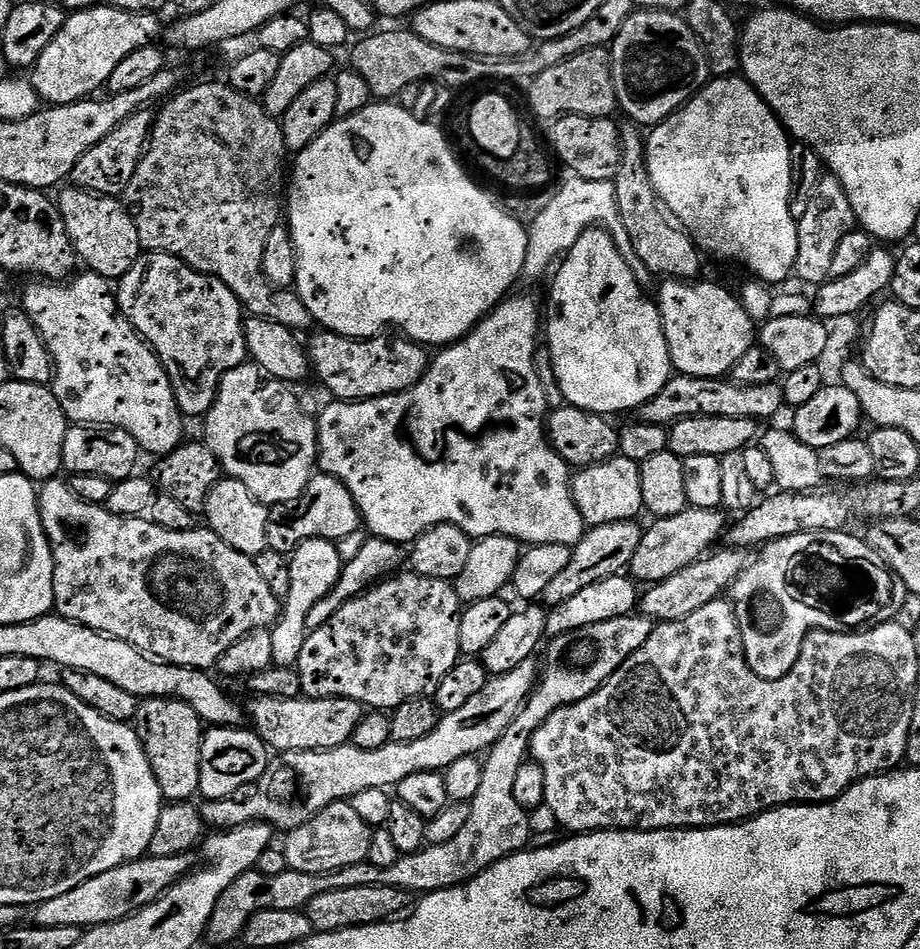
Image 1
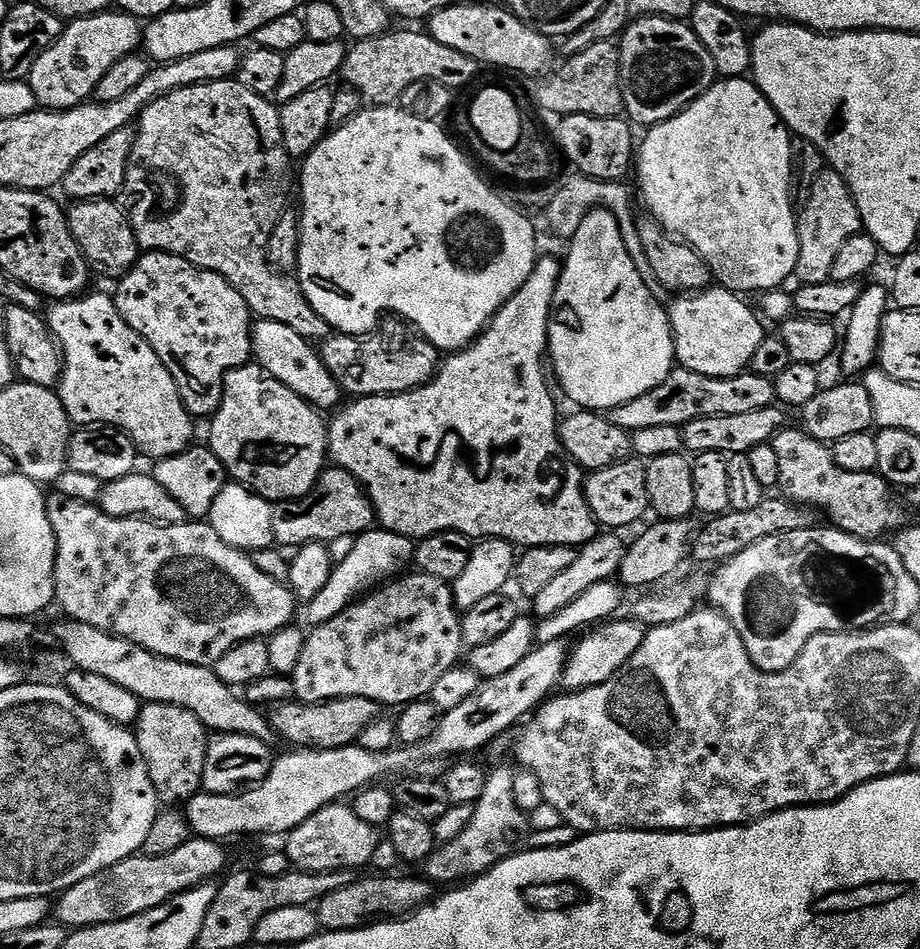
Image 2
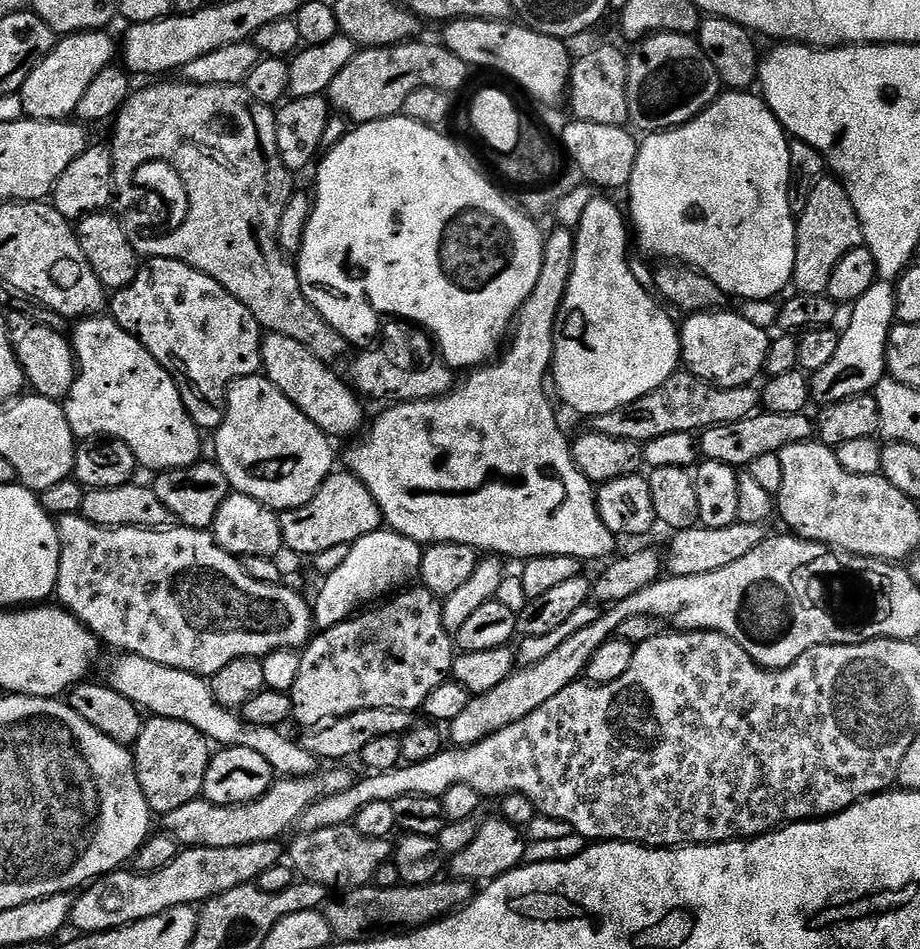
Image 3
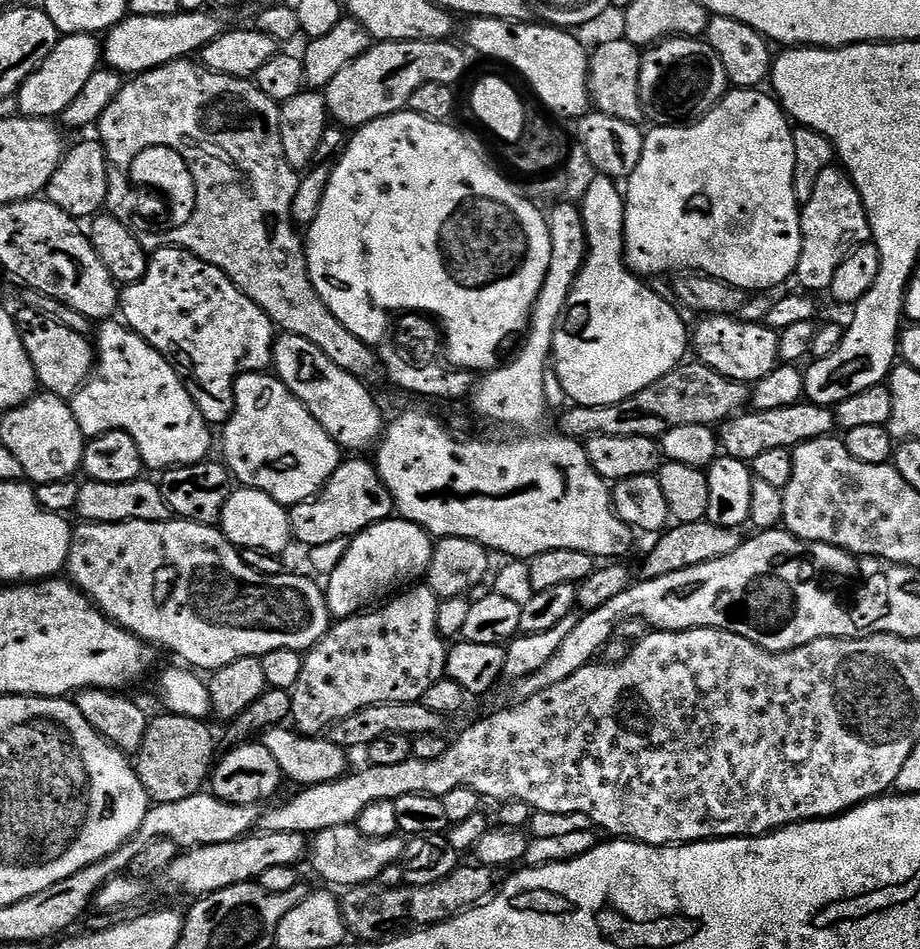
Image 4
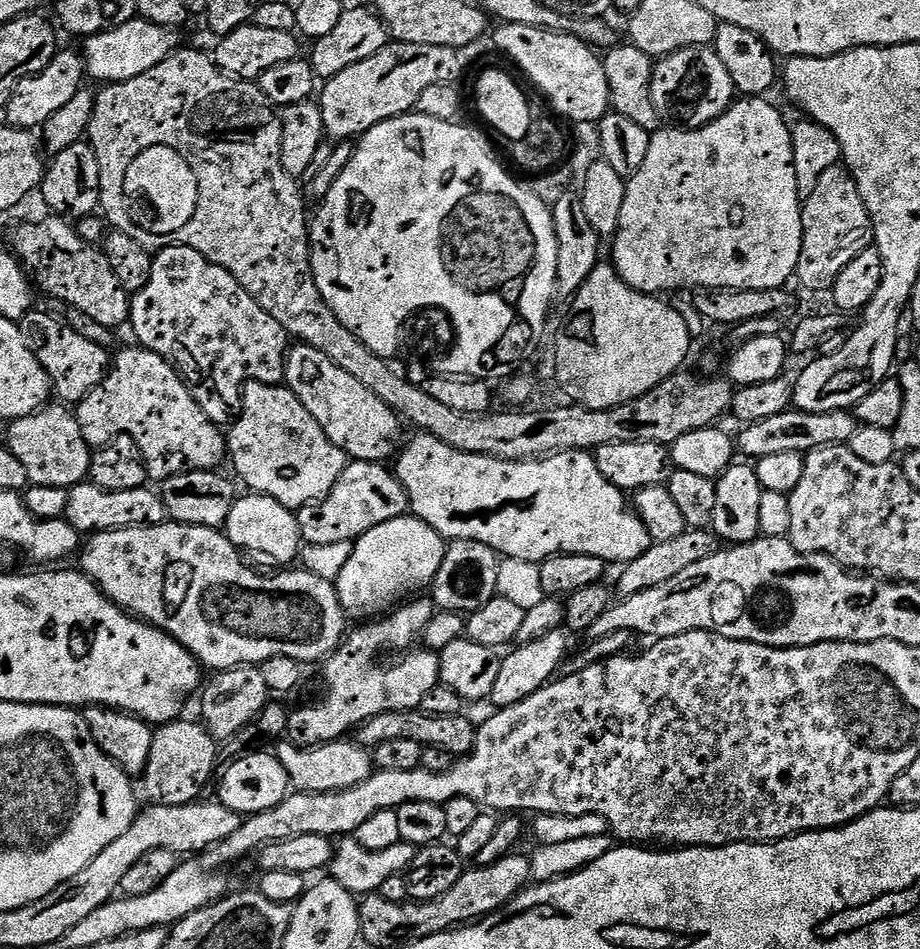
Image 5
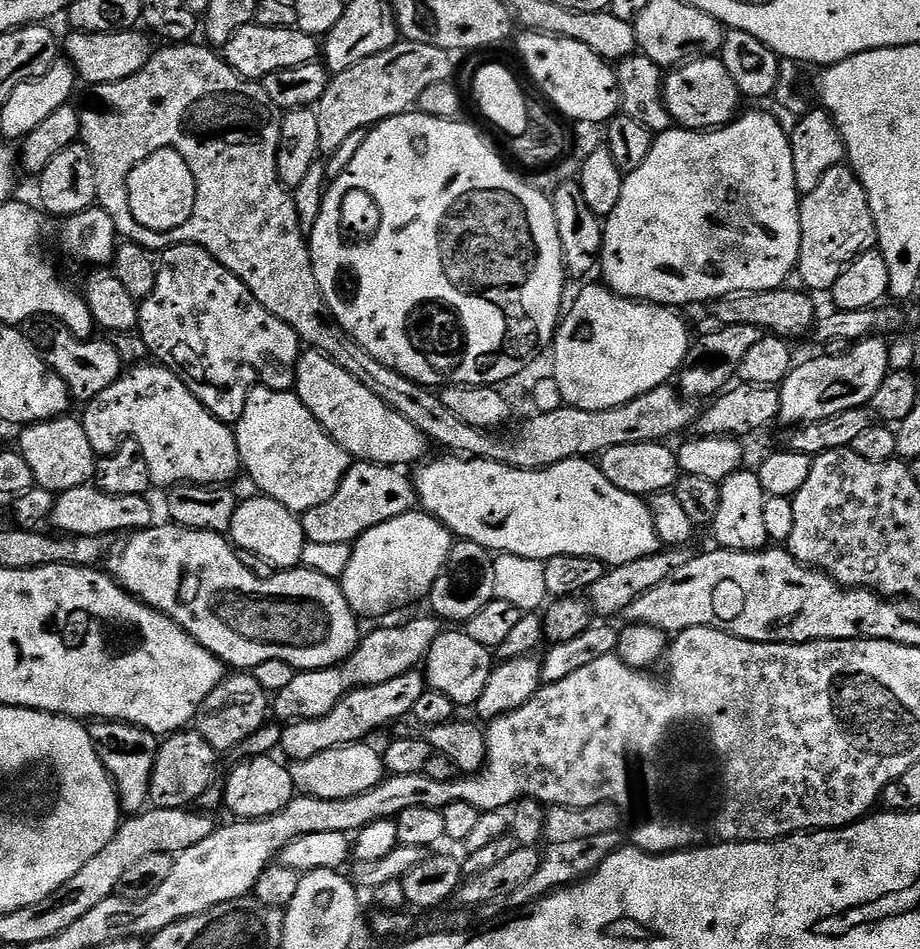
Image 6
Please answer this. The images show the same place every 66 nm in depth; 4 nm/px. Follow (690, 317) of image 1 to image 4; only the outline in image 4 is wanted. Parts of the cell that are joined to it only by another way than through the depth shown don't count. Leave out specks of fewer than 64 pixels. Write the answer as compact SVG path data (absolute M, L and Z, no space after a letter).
M709 316L699 322L701 324L691 333L690 344L694 352L696 348L695 359L710 370L739 384L755 386L780 364L780 333L767 323L743 324L740 318L731 316Z

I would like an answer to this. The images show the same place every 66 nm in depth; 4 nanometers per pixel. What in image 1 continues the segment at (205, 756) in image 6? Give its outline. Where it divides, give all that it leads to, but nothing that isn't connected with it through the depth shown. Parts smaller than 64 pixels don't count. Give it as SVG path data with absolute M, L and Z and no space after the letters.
M148 698L136 712L134 727L154 770L154 778L165 801L191 801L200 791L202 742L206 731L199 714L186 702L171 698Z

